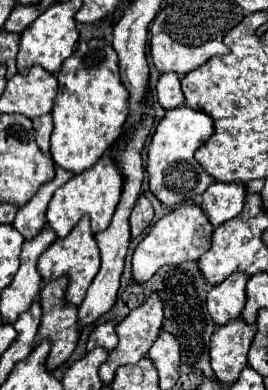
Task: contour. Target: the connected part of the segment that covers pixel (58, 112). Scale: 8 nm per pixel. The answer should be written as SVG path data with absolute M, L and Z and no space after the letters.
M105 38L79 42L75 52L63 62L57 80L59 94L51 112L55 122L51 134L51 154L57 166L79 174L93 166L93 162L99 160L123 132L123 124L129 114L129 94L121 82L117 52Z

